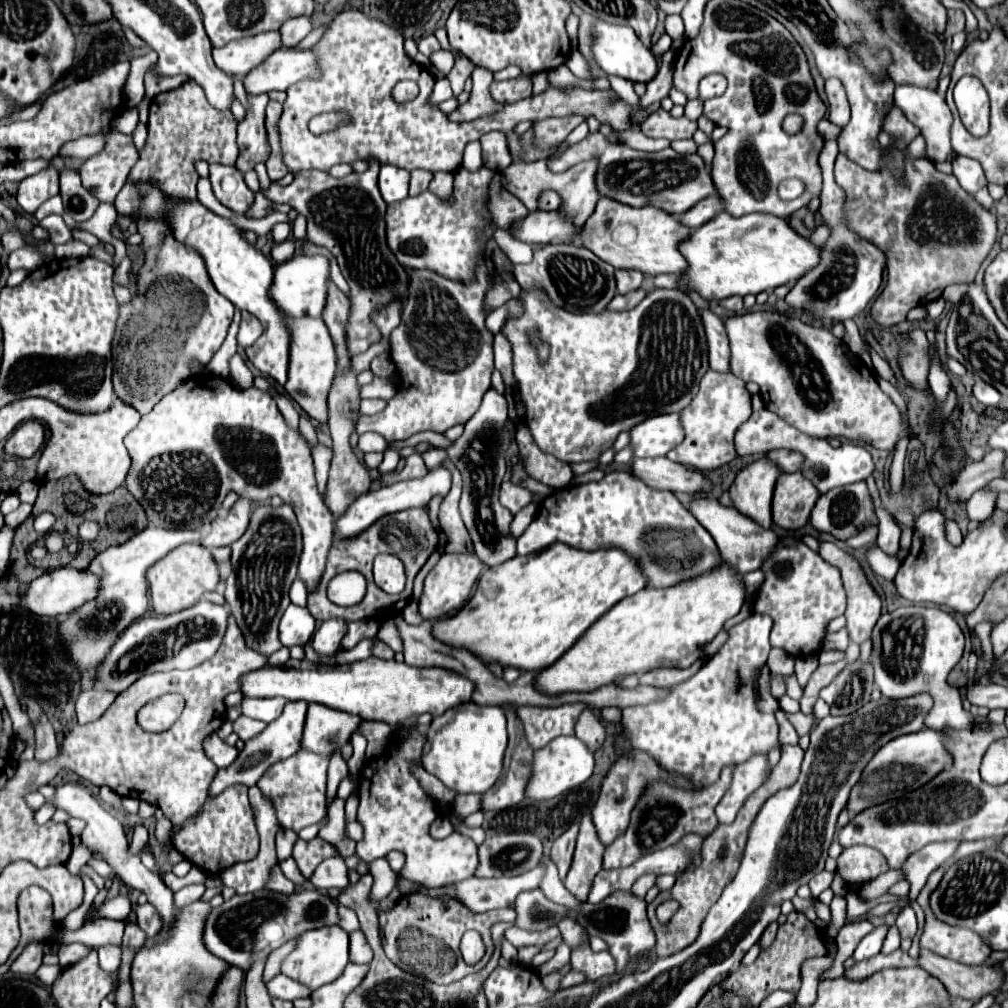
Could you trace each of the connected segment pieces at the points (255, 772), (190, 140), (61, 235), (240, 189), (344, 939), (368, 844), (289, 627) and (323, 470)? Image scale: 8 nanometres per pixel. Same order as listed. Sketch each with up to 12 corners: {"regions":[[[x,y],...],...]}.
{"regions":[[[286,702],[278,720],[218,768],[208,796],[254,786],[298,752],[306,702]],[[196,82],[150,102],[148,142],[115,198],[140,214],[136,180],[197,199],[196,160],[234,164],[232,114]],[[46,216],[40,226],[52,244],[66,244],[70,230],[60,216]],[[210,164],[216,198],[246,212],[254,192],[234,166]],[[310,930],[282,974],[316,990],[348,964],[348,932]],[[410,734],[358,776],[364,862],[406,854],[428,888],[476,874],[478,847],[430,838],[434,800],[410,774]],[[290,604],[280,620],[280,642],[304,646],[316,630],[308,608]],[[310,446],[318,492],[326,494],[332,448]]]}

